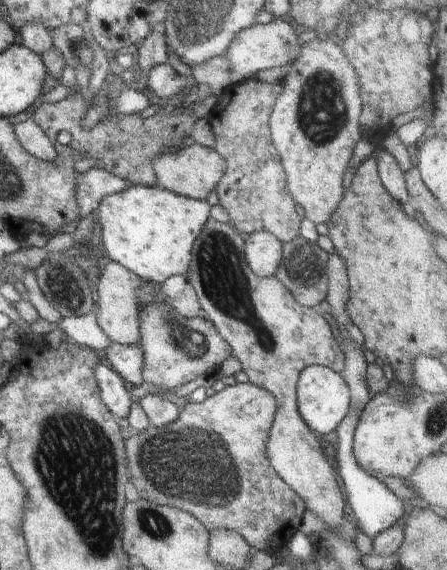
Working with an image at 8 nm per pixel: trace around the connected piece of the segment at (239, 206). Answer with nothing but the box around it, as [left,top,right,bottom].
[207,78,301,242]

